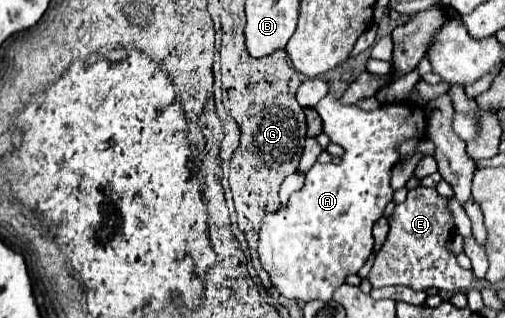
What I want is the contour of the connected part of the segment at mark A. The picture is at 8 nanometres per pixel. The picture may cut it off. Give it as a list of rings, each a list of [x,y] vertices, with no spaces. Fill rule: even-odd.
[[[325,95],[317,105],[315,105],[317,113],[321,115],[323,119],[323,131],[329,135],[329,139],[333,143],[339,143],[343,149],[345,149],[345,155],[341,159],[339,165],[313,165],[311,171],[305,175],[305,185],[301,191],[293,193],[291,199],[289,199],[289,205],[273,215],[267,215],[261,223],[261,229],[259,229],[259,259],[261,259],[261,265],[267,269],[267,273],[271,275],[271,281],[273,281],[273,287],[277,287],[277,291],[281,295],[285,295],[287,299],[301,299],[301,301],[311,301],[311,299],[321,299],[321,301],[329,301],[335,293],[337,287],[341,287],[345,283],[345,277],[351,275],[351,273],[357,273],[365,261],[369,259],[369,255],[373,253],[373,225],[383,217],[383,211],[387,207],[387,203],[393,199],[393,189],[389,185],[391,181],[391,169],[395,167],[395,163],[399,163],[401,155],[399,155],[399,143],[407,141],[407,139],[423,139],[423,133],[425,133],[425,127],[427,127],[427,121],[425,121],[425,107],[419,105],[417,101],[413,99],[403,99],[403,101],[393,101],[393,103],[383,103],[381,107],[377,107],[375,111],[363,111],[359,109],[357,105],[343,105],[341,101],[335,101],[333,95]]]

